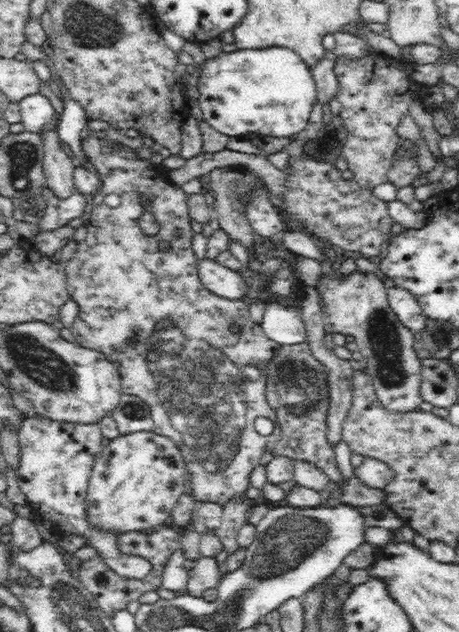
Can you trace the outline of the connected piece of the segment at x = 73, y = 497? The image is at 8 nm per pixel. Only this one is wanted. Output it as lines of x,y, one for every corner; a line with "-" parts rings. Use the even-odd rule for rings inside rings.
40,414
28,416
17,432
20,443
16,482
34,518
52,523
56,534
86,538
86,546
96,549
108,569
126,578
142,579
151,570
150,562
124,555
117,548
118,535
99,530
89,523
86,497
93,464
102,452
102,431
97,423
80,424
50,420

